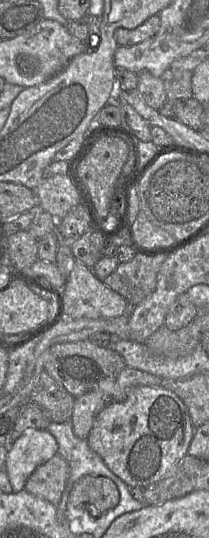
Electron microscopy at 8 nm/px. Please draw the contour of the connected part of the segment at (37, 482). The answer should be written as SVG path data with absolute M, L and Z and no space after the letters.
M56 453L31 473L24 489L36 497L59 504L69 472L67 461Z

